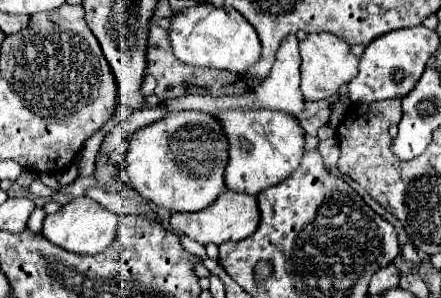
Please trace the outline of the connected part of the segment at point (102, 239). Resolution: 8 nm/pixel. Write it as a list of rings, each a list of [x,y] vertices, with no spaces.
[[[78,197],[78,199],[70,201],[68,205],[64,205],[58,213],[46,215],[42,235],[48,241],[52,241],[54,245],[64,247],[66,251],[80,253],[80,255],[98,255],[116,241],[120,223],[122,223],[122,217],[118,217],[116,213],[100,207],[96,201],[92,201],[88,197]]]

